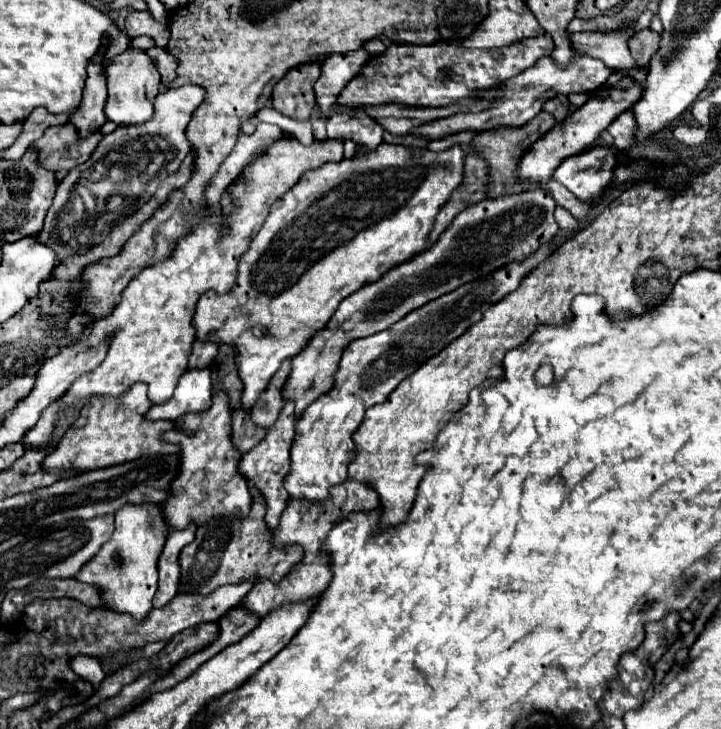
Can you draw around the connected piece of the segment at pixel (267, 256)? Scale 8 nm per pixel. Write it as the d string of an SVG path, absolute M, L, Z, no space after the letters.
M379 144L377 150L365 150L365 148L357 148L359 154L353 158L343 158L341 162L333 162L333 164L323 164L315 170L309 170L301 176L301 180L287 190L273 206L269 216L265 218L265 224L261 226L261 230L253 236L249 250L243 254L243 258L239 260L239 268L237 268L237 280L233 284L233 288L227 294L215 294L215 292L207 292L205 296L201 296L201 300L197 302L197 312L193 318L195 330L197 330L197 340L203 342L215 342L215 344L229 344L237 350L237 366L239 366L239 376L243 382L243 406L251 408L259 394L267 388L271 376L279 370L281 362L285 358L297 356L307 342L311 340L311 336L315 332L319 332L319 328L325 328L327 320L333 316L335 308L339 306L339 302L349 296L351 292L357 292L359 288L363 288L365 284L371 284L375 280L379 280L385 272L389 272L391 268L407 262L415 252L421 252L425 248L427 242L427 234L433 228L433 220L437 216L437 212L441 210L441 206L449 200L449 196L453 194L453 190L461 184L463 180L463 162L465 162L465 154L461 150L461 146L453 146L445 152L429 152L427 148L405 148L405 146L393 146L393 144Z

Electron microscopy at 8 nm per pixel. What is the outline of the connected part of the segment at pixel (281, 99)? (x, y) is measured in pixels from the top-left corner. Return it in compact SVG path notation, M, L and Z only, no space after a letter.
M301 64L291 68L273 88L273 108L289 118L309 118L315 108L313 84L321 76L321 64Z

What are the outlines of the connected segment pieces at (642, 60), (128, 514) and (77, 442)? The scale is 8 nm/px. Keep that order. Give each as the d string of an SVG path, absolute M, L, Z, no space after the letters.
M645 28L645 30L639 30L635 32L631 38L629 38L629 50L635 58L635 62L639 66L647 66L653 52L657 52L659 48L659 38L655 36L657 32L653 32L651 28Z
M123 504L115 512L115 532L99 554L89 560L75 578L101 590L103 606L115 612L127 612L137 622L145 620L153 608L153 594L157 590L157 564L167 540L167 522L159 504Z
M139 382L133 384L127 392L123 392L123 396L119 398L111 398L111 396L91 396L91 400L81 408L81 414L77 418L77 422L63 434L61 442L57 444L57 448L43 460L43 468L47 472L69 472L69 470L77 470L77 472L89 472L89 470L97 470L97 468L107 468L113 464L123 464L123 462L131 462L149 454L169 454L169 452L179 452L177 444L169 444L163 442L161 436L167 430L173 430L177 424L175 422L149 422L145 418L145 414L149 412L149 408L153 406L153 402L147 398L147 384Z

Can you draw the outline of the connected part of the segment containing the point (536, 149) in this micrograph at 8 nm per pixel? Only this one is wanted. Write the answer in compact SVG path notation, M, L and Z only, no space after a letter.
M621 78L615 84L605 84L603 88L599 88L595 94L589 96L589 100L581 108L577 108L573 114L569 114L569 118L563 124L557 124L551 132L547 132L547 136L543 136L535 144L531 144L531 148L521 158L519 176L535 180L537 184L547 182L553 176L555 168L565 158L591 148L593 142L599 138L599 134L611 124L611 120L615 120L621 112L629 110L631 104L635 104L635 100L639 100L641 94L643 94L643 84L639 84L631 78Z

